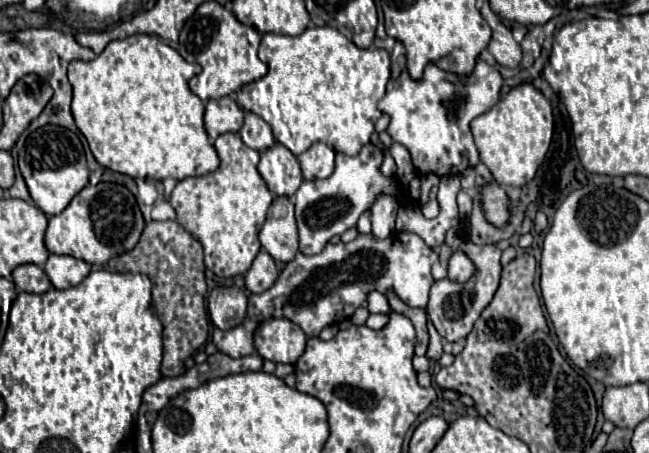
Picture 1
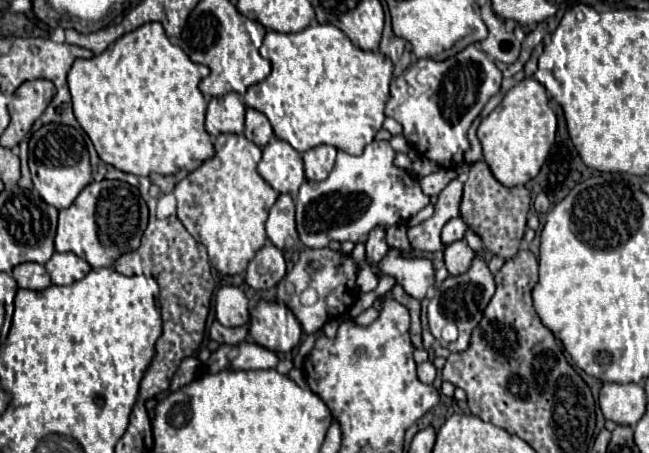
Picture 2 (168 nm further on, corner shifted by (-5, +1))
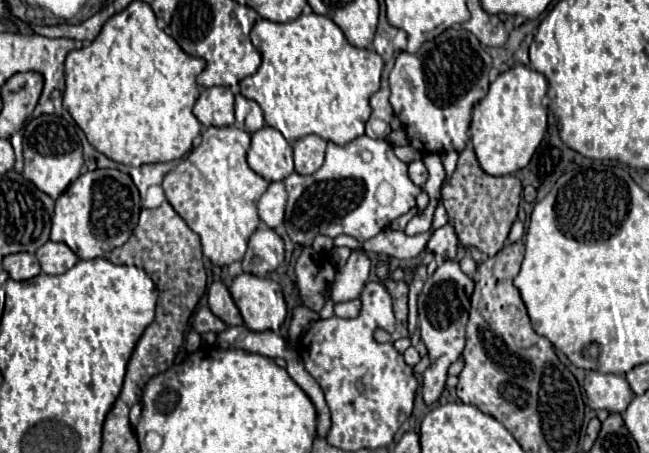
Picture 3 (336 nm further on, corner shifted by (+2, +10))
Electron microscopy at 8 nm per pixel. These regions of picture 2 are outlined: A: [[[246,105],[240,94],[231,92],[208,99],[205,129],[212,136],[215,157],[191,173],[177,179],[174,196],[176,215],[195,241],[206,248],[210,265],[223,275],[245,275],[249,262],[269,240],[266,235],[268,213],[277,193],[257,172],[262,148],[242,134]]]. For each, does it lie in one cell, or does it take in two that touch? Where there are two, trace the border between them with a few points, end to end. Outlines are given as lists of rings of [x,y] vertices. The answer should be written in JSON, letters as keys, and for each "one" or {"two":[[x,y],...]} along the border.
{"A":{"two":[[241,134],[237,132],[223,132],[213,139]]}}

